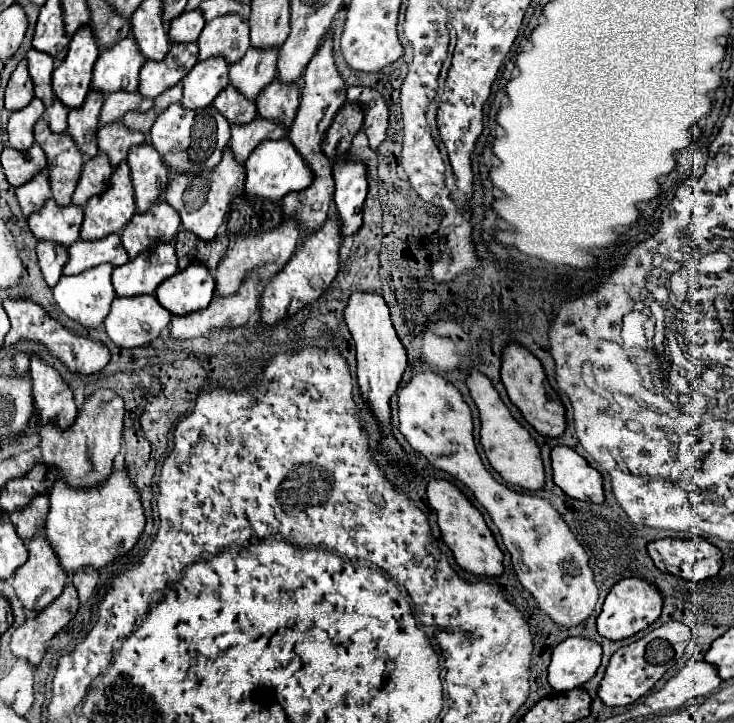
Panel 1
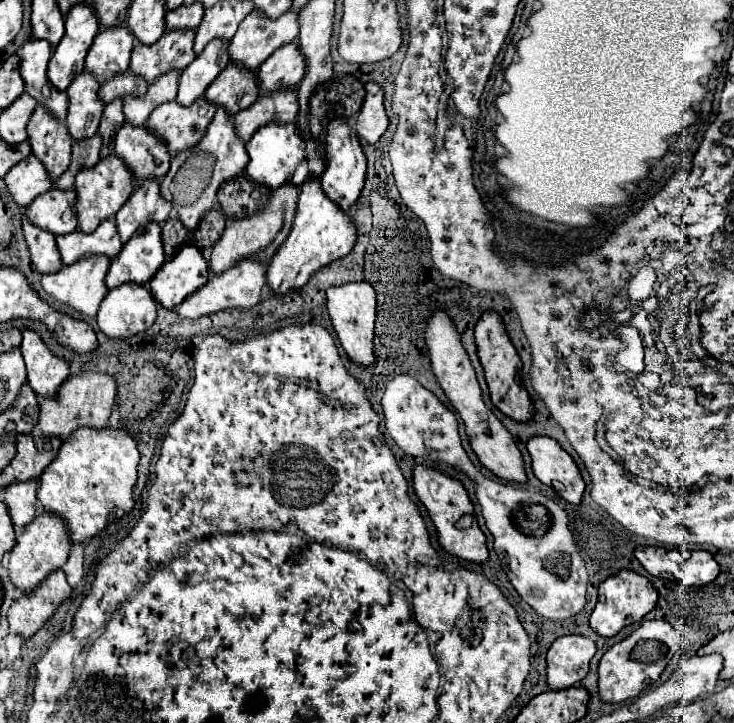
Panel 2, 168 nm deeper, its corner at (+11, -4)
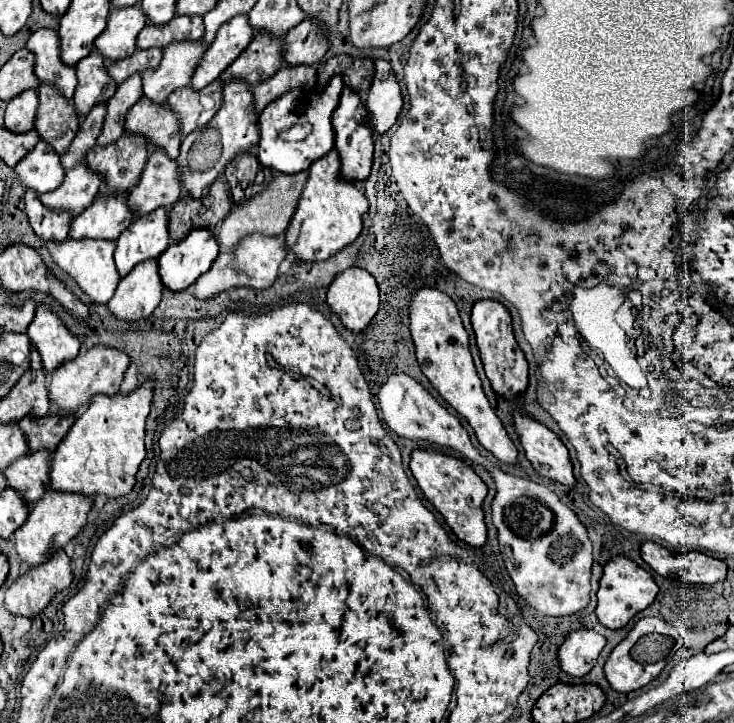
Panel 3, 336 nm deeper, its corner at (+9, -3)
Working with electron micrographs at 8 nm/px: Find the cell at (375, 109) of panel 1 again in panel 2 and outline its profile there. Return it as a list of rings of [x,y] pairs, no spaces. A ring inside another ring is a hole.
[[[368,82],[366,86],[366,98],[358,112],[356,132],[360,138],[364,138],[368,144],[376,144],[378,138],[386,132],[390,120],[384,108],[384,92],[378,84]]]

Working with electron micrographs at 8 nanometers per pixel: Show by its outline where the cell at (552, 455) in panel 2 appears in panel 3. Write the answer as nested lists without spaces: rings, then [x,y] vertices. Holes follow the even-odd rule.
[[[514,413],[516,433],[526,451],[532,467],[548,479],[554,479],[566,487],[576,487],[576,477],[572,473],[572,461],[566,445],[556,433],[552,433],[542,423]]]

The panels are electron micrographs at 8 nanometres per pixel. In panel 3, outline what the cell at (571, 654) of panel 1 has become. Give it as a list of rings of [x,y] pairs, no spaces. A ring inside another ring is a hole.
[[[590,629],[572,631],[558,649],[562,671],[570,677],[584,677],[598,659],[606,639]]]

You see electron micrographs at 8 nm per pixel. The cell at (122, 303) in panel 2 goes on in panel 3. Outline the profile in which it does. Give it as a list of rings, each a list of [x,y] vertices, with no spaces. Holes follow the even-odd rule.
[[[142,261],[130,271],[130,277],[124,277],[114,297],[106,303],[110,313],[122,321],[140,321],[152,315],[162,297],[162,281],[158,275],[158,263]]]

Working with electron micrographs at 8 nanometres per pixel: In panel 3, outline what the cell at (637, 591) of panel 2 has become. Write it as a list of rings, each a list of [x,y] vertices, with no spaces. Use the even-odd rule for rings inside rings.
[[[614,557],[604,567],[604,575],[600,579],[596,617],[608,629],[622,629],[636,613],[640,613],[648,605],[652,605],[656,595],[658,595],[658,585],[654,583],[652,575],[646,569],[642,569],[640,565],[636,565],[634,561],[630,561],[626,557]]]

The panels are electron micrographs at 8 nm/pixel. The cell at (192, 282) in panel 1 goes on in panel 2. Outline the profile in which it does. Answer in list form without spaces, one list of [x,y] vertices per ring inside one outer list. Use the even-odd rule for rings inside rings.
[[[184,246],[154,274],[150,288],[164,308],[178,306],[186,296],[208,282],[208,262],[196,246]]]

